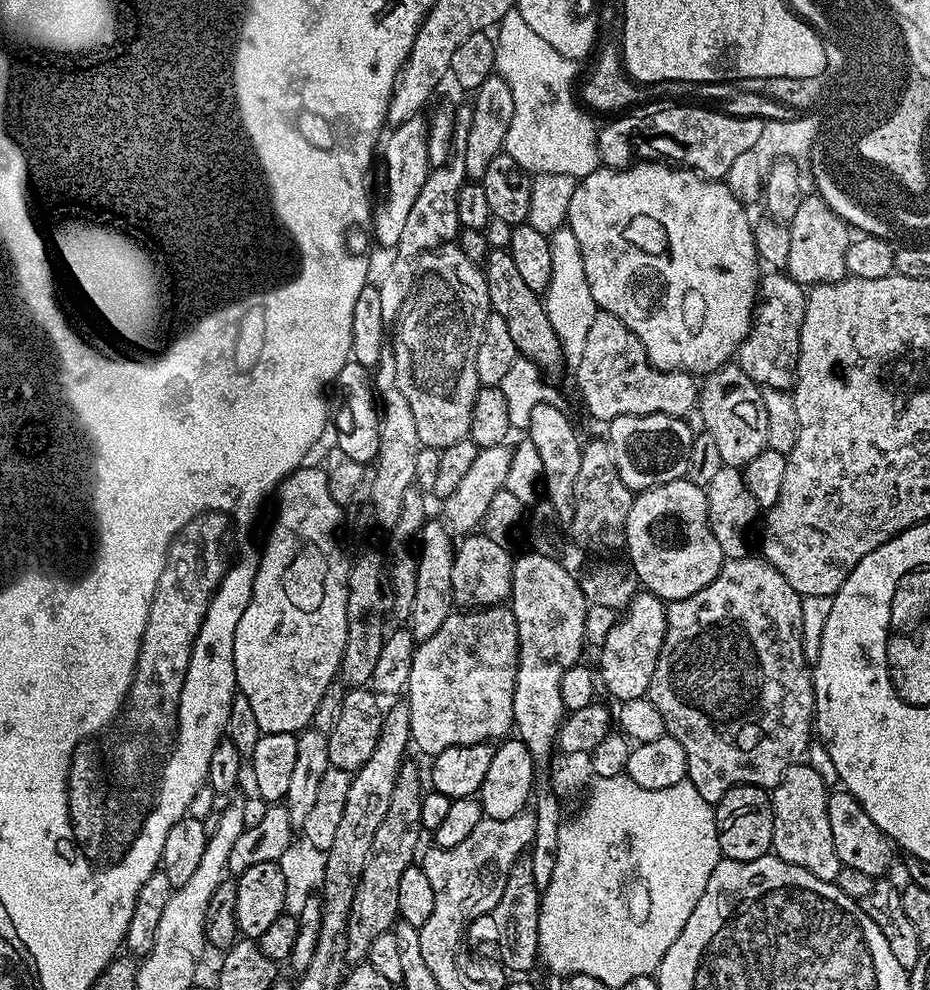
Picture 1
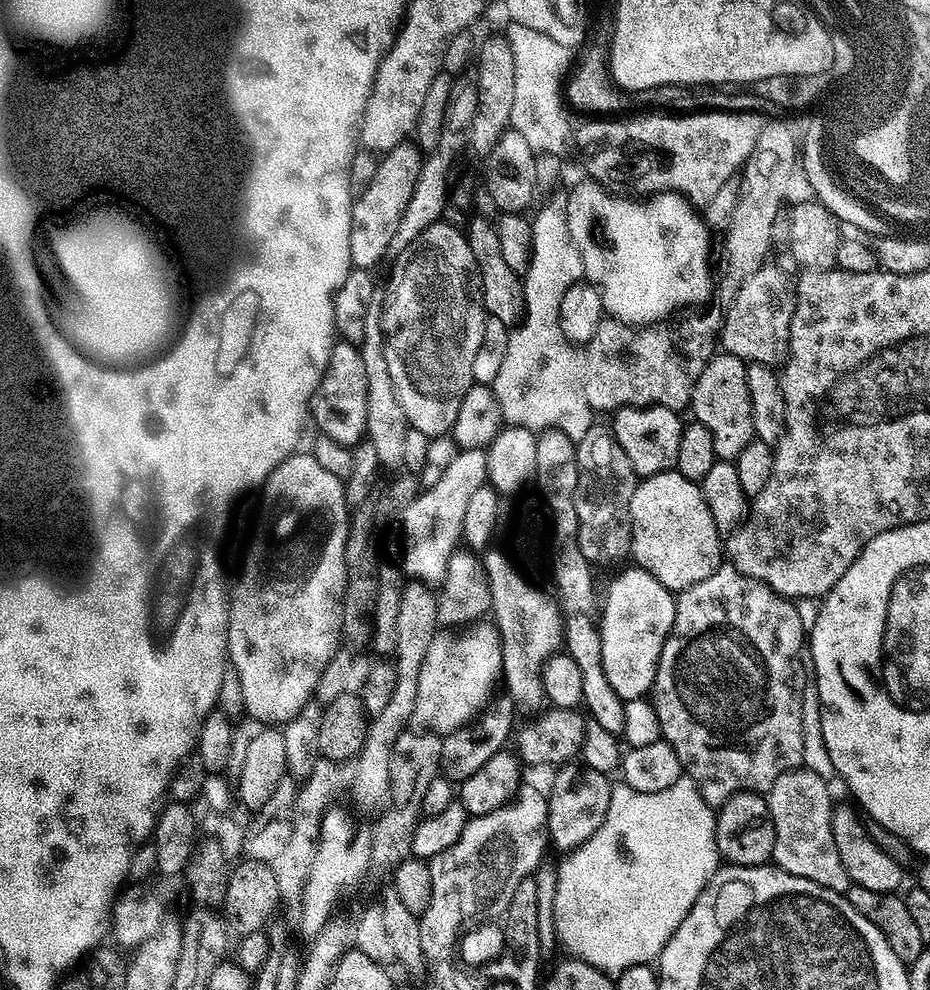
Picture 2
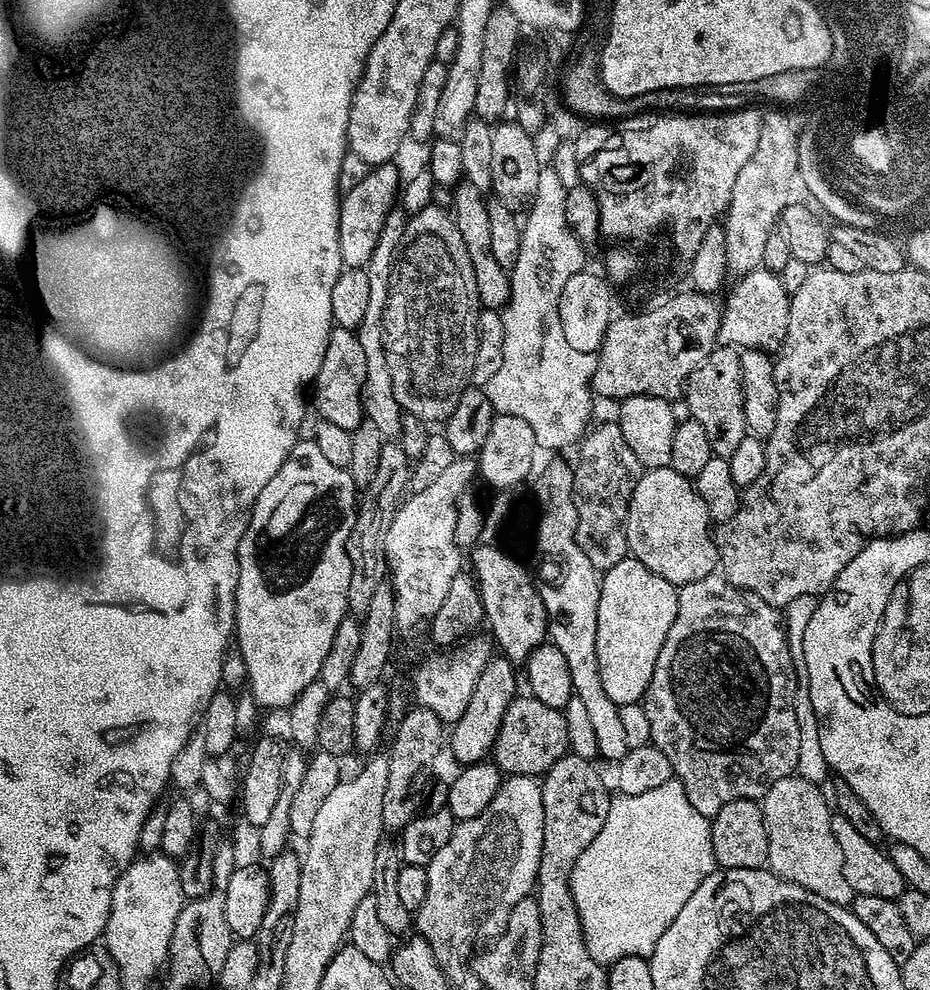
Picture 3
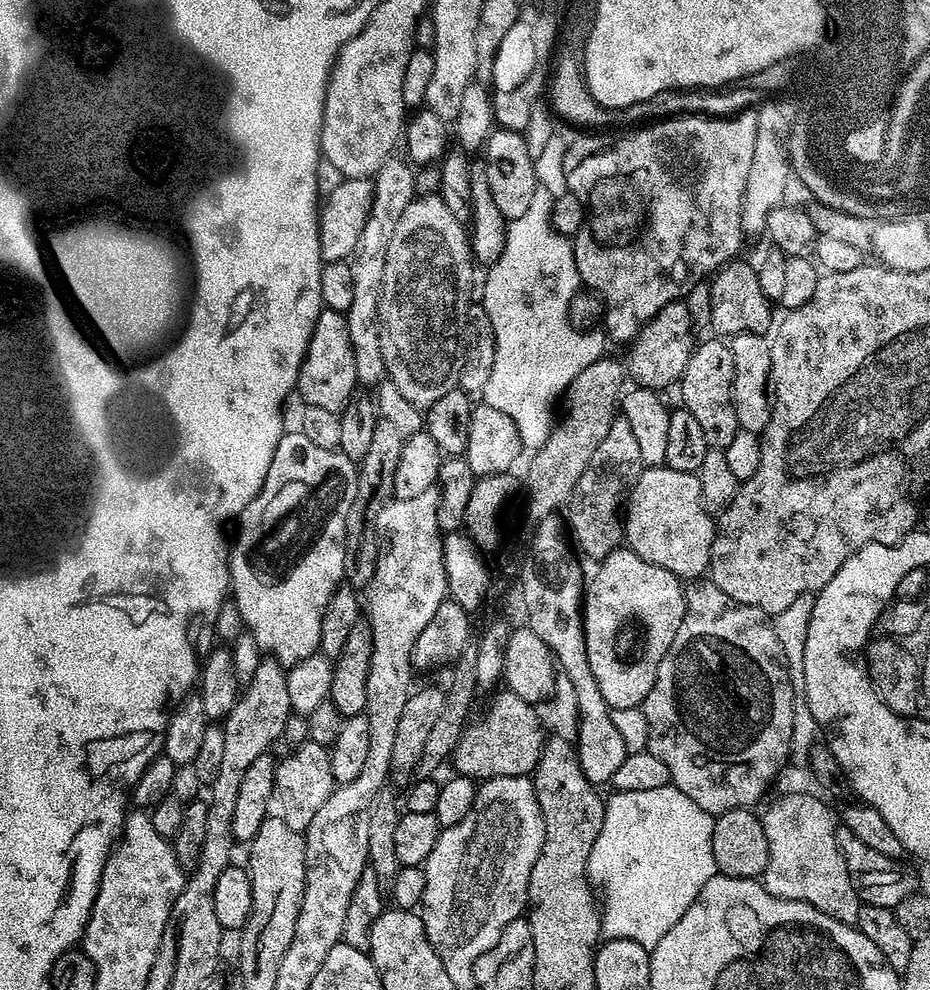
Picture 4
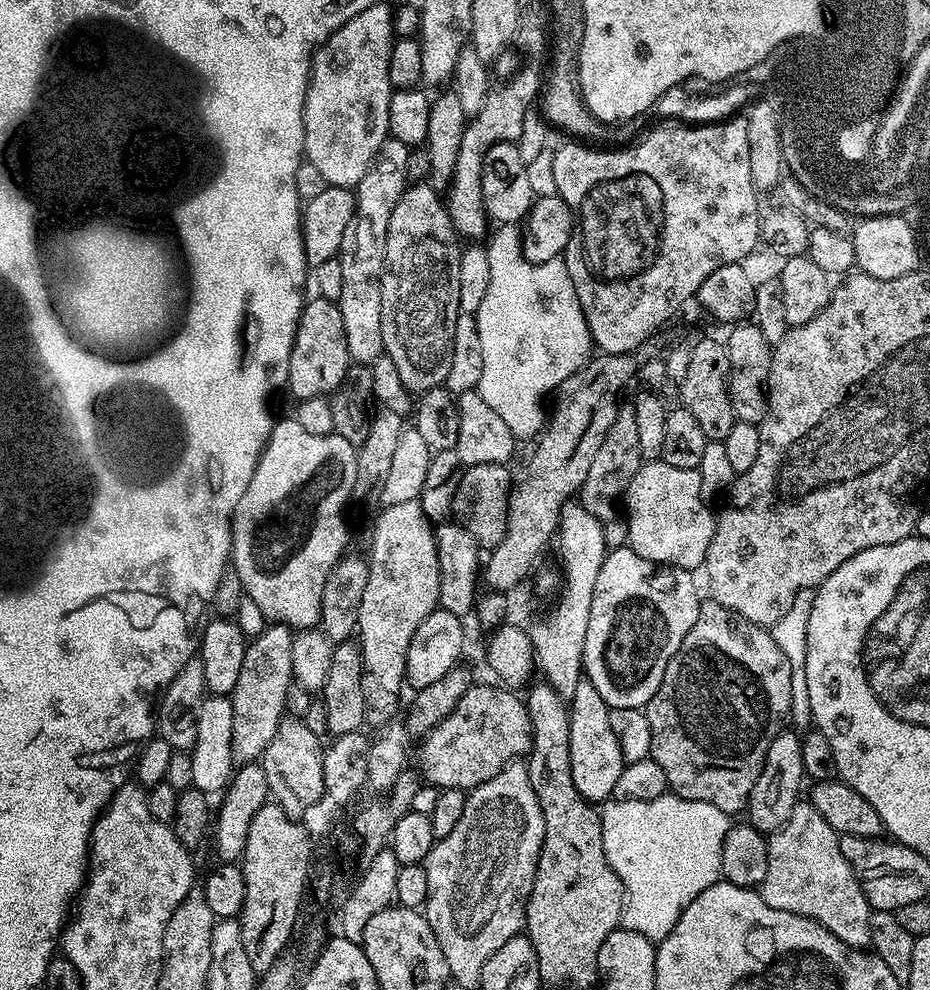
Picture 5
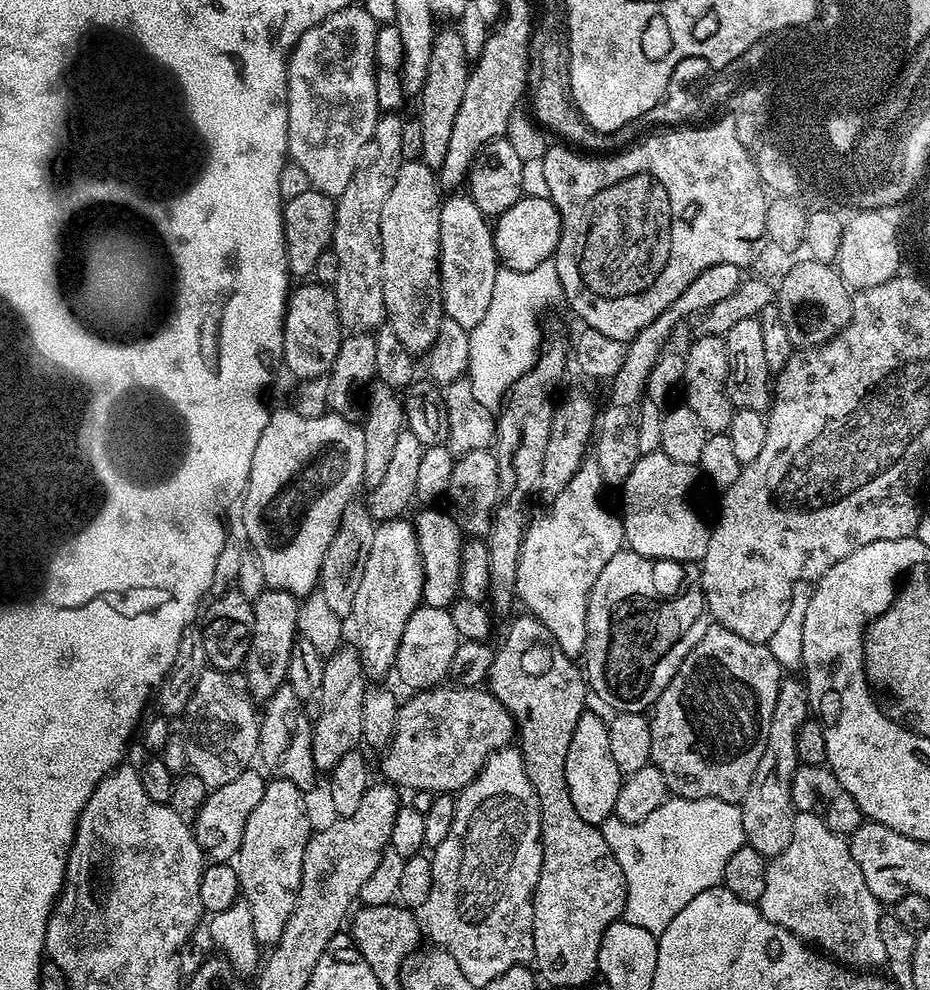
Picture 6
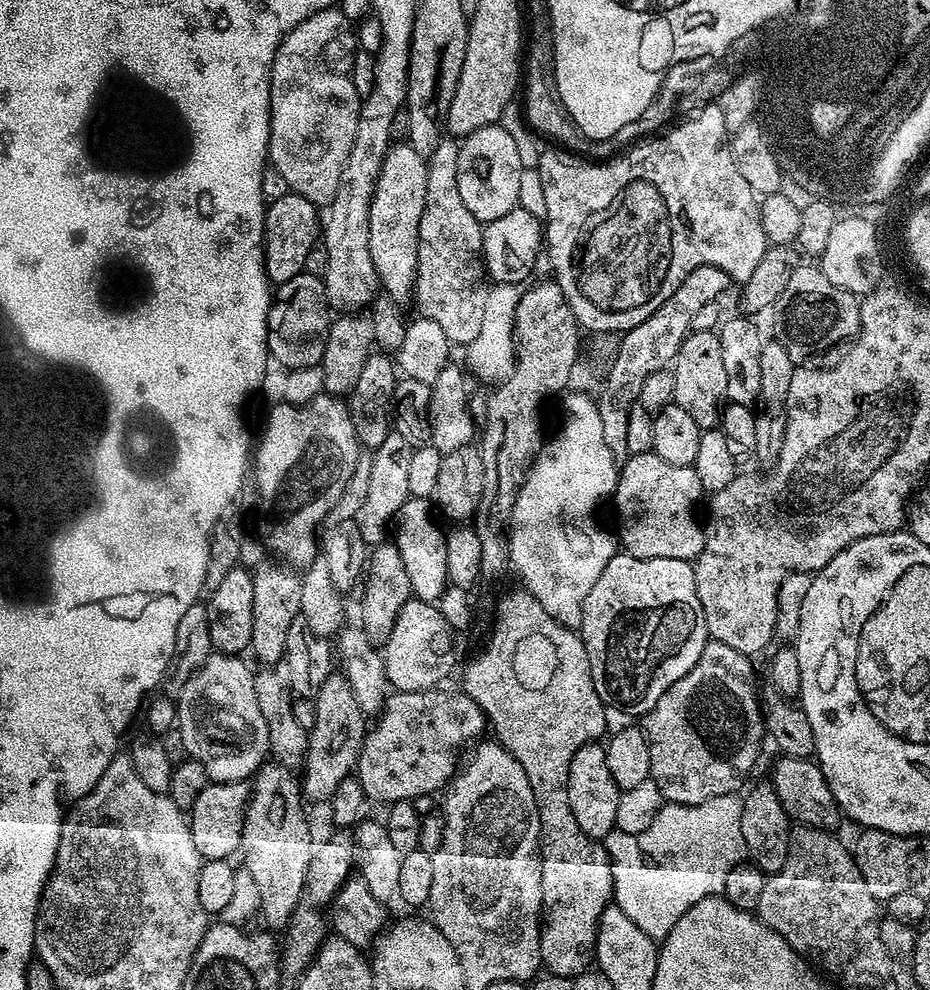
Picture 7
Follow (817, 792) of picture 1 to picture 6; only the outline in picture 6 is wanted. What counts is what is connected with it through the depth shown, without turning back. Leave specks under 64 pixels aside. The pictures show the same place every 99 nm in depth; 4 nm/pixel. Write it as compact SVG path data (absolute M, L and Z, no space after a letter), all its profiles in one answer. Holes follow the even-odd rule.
M797 812L789 845L767 861L764 873L766 890L762 890L758 907L763 916L770 918L770 922L790 930L799 940L823 950L841 965L856 970L880 970L885 967L886 945L882 943L880 929L881 901L870 894L870 886L866 886L866 878L862 878L862 870L858 870L858 862L854 862L850 854L848 840L825 826L823 815Z

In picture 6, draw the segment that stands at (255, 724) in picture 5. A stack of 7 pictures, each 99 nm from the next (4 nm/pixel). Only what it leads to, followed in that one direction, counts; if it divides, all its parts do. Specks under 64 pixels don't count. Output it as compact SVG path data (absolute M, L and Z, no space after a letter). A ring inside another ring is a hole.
M268 588L251 603L251 636L242 673L248 683L248 694L252 700L266 702L278 689L285 687L288 678L291 654L298 640L296 628L298 600L289 592L283 592L277 588Z

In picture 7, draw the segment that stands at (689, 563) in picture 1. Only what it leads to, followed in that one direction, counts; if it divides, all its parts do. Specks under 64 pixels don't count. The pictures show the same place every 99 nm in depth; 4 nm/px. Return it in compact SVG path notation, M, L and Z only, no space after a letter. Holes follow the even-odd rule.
M653 451L629 455L623 464L614 493L614 505L620 515L618 540L623 551L638 558L695 561L702 554L704 545L704 528L701 521L699 524L692 517L692 507L702 496L696 471L692 467L673 466L666 462L666 458L658 458Z

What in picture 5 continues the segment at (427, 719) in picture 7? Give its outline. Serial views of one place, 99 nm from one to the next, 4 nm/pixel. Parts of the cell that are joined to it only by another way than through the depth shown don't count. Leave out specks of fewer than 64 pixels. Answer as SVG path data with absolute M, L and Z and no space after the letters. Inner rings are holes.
M473 683L470 688L458 699L456 709L446 718L439 720L433 728L423 737L420 749L415 749L414 764L418 769L425 785L433 784L433 789L463 788L471 790L477 788L482 782L490 782L494 774L521 758L527 757L532 750L532 723L528 713L527 703L520 700L515 691L503 686L492 684Z

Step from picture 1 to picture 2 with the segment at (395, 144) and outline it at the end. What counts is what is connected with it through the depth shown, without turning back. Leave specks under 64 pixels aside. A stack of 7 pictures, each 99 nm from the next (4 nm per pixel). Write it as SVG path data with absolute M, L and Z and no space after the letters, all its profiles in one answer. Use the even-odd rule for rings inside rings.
M405 142L394 146L379 157L379 164L369 185L361 196L355 197L352 206L352 229L350 230L350 256L352 258L353 268L362 268L365 270L375 269L375 264L383 256L389 255L388 247L398 234L398 226L402 222L402 214L406 214L406 206L410 206L410 194L414 194L414 186L418 182L418 174L422 163L422 153L415 143Z

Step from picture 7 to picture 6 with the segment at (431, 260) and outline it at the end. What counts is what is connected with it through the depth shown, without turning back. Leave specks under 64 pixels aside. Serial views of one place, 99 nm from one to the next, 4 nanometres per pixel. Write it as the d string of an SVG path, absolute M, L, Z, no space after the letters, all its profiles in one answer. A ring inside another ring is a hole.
M452 194L440 205L440 298L444 303L444 315L449 320L458 322L458 326L470 330L482 322L482 317L486 315L486 310L490 306L490 298L494 298L494 278L498 271L498 261L494 250L494 238L492 237L493 225L486 219L484 213L478 210L478 206L467 194Z

